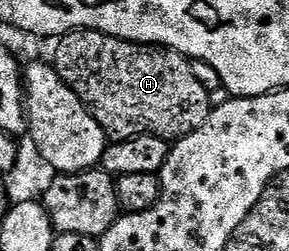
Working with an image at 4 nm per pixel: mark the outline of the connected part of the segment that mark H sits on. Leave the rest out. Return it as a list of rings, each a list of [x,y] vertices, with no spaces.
[[[69,31],[68,34],[61,36],[57,40],[58,48],[54,51],[54,59],[52,58],[52,66],[58,70],[60,77],[65,83],[74,90],[76,97],[80,97],[80,101],[90,110],[92,117],[100,125],[100,129],[105,133],[107,140],[117,141],[119,139],[131,139],[137,135],[155,135],[167,141],[177,141],[184,138],[185,135],[190,135],[196,129],[200,129],[200,125],[204,125],[204,121],[208,121],[212,110],[212,102],[210,103],[210,95],[206,92],[204,84],[198,80],[198,75],[194,72],[195,64],[187,59],[185,55],[179,51],[171,51],[163,49],[157,45],[147,45],[144,43],[133,43],[127,39],[120,37],[112,37],[105,35],[99,31]]]

